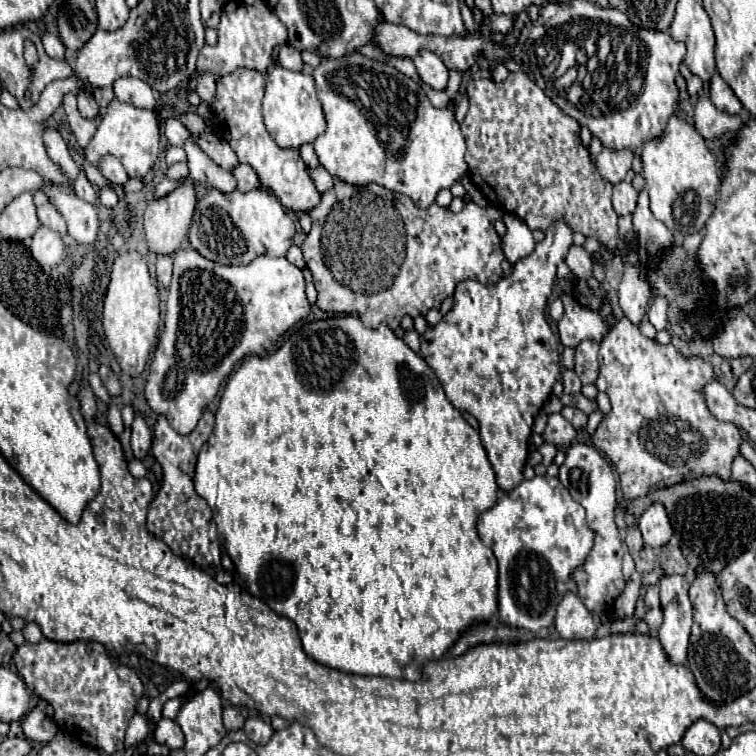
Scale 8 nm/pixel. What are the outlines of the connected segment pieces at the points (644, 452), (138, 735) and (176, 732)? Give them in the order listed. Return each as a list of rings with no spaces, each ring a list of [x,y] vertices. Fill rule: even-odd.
[[[621,318],[609,328],[601,340],[599,350],[599,378],[595,382],[599,392],[605,392],[611,402],[611,412],[603,416],[593,434],[595,448],[613,462],[619,472],[621,492],[625,500],[645,496],[653,488],[669,488],[673,484],[693,480],[693,476],[705,476],[705,472],[717,472],[723,480],[729,480],[729,468],[733,456],[739,454],[741,432],[731,422],[719,422],[707,408],[703,388],[715,380],[711,362],[703,358],[683,358],[673,344],[659,344],[645,338],[629,318]]]
[[[135,714],[135,716],[131,718],[131,722],[129,722],[129,726],[127,726],[127,732],[125,732],[125,748],[135,746],[135,744],[147,740],[149,734],[151,734],[151,726],[147,724],[145,716]]]
[[[161,718],[157,724],[157,732],[153,732],[153,740],[157,744],[163,744],[167,748],[183,748],[185,740],[183,740],[183,732],[179,728],[179,724],[175,720],[169,718]]]

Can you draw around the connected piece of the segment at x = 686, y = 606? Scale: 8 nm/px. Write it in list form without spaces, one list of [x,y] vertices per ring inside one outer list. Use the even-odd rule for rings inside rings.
[[[679,592],[663,614],[663,624],[659,628],[659,642],[671,664],[685,664],[687,644],[693,624],[693,606],[687,592]]]

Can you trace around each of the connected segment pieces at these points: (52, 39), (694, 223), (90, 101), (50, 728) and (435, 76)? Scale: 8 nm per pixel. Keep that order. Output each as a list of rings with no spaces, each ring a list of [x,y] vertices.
[[[45,32],[41,36],[43,40],[43,46],[45,46],[45,52],[51,56],[51,58],[57,58],[57,60],[63,60],[65,58],[65,46],[61,44],[61,40],[57,40],[57,34],[49,34]]]
[[[671,116],[661,138],[645,142],[643,146],[643,176],[651,198],[651,212],[661,220],[677,240],[703,230],[713,214],[713,206],[719,188],[717,162],[707,148],[703,136],[679,116]]]
[[[79,94],[77,100],[79,100],[79,112],[81,112],[81,116],[93,118],[97,114],[97,102],[95,102],[93,96],[81,96]]]
[[[45,702],[37,704],[25,718],[23,718],[23,732],[31,742],[41,742],[47,744],[55,732],[57,732],[57,724],[53,718],[47,716],[45,712]]]
[[[421,50],[413,62],[425,84],[429,84],[433,90],[445,90],[449,70],[445,68],[445,64],[441,64],[441,58],[435,52]]]

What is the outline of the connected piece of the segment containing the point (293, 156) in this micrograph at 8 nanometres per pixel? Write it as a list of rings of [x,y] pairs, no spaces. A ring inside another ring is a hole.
[[[239,68],[233,74],[217,78],[217,96],[211,106],[213,118],[219,126],[219,134],[229,142],[233,152],[243,164],[249,164],[259,176],[259,190],[273,192],[279,202],[295,212],[311,212],[319,202],[321,194],[317,192],[309,168],[301,160],[299,150],[279,148],[263,124],[261,98],[265,92],[265,78],[257,70]]]

